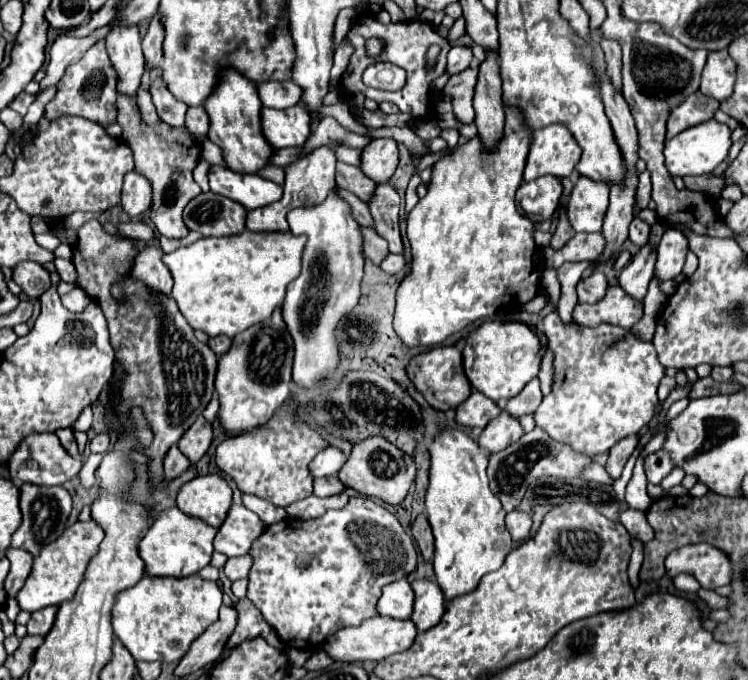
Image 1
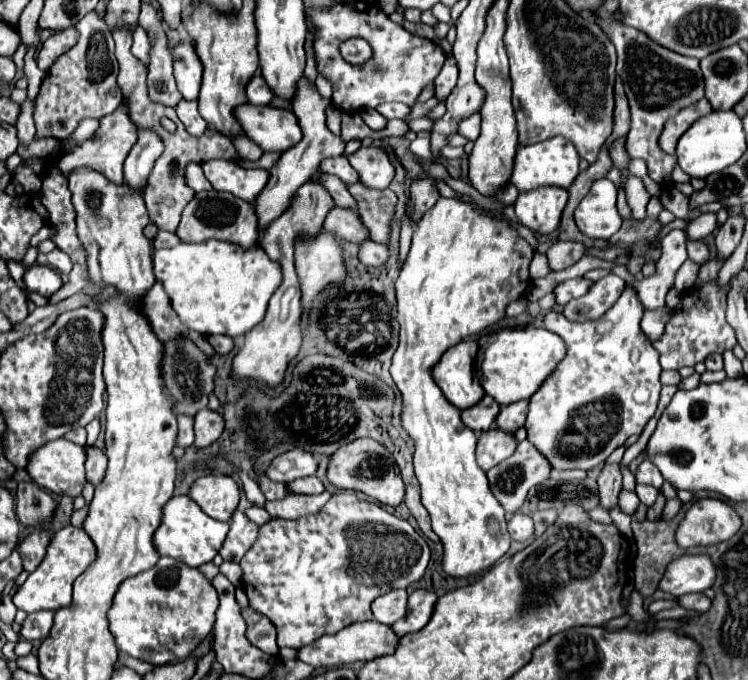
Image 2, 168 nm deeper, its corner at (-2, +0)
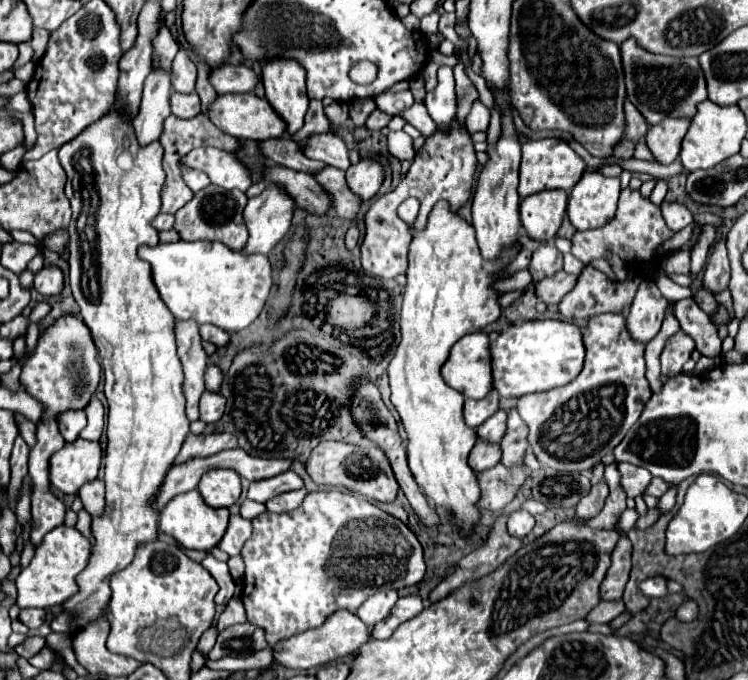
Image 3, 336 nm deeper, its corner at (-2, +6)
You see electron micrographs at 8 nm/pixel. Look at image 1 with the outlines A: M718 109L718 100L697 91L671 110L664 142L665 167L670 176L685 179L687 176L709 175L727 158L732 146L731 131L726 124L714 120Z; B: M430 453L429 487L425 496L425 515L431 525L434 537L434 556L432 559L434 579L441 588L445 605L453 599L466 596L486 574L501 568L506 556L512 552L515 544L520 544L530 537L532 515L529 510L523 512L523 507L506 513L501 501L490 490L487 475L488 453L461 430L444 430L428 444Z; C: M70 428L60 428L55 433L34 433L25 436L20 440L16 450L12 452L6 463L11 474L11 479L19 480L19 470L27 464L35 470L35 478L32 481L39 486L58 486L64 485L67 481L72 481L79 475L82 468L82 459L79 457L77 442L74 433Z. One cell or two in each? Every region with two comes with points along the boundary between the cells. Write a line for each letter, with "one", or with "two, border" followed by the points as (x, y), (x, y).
A: two, border (713, 118), (710, 117), (705, 121), (691, 125), (666, 139)
B: two, border (506, 513), (504, 517), (506, 530), (514, 544)
C: two, border (55, 433), (59, 443), (70, 454), (78, 457)

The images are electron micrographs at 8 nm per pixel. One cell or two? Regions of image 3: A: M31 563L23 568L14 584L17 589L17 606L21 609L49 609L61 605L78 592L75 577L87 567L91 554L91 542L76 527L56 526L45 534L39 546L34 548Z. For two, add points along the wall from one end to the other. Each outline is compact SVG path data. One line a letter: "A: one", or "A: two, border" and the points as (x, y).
A: one

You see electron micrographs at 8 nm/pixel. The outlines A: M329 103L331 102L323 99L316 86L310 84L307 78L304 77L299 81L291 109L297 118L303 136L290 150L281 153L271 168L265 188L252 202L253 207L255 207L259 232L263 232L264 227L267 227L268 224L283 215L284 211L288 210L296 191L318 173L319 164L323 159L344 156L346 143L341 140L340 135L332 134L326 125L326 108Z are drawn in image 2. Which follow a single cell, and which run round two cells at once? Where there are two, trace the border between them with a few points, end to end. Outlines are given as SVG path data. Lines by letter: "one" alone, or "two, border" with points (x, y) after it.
A: one

